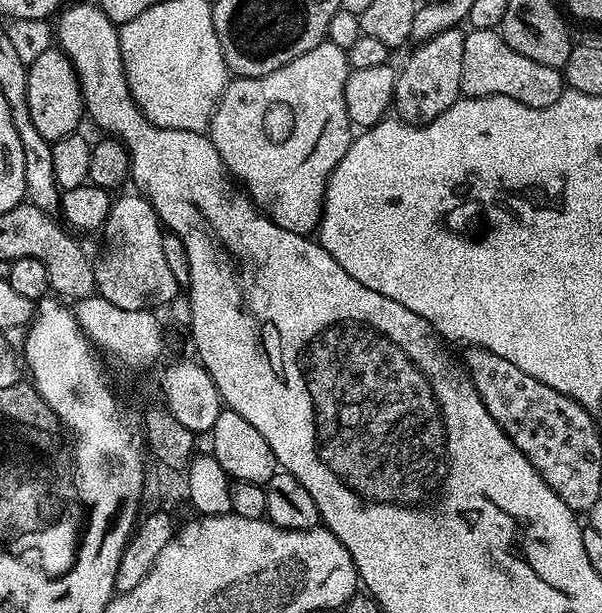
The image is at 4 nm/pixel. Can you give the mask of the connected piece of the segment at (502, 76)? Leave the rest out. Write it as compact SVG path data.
M471 29L465 36L465 55L461 58L461 93L463 97L508 97L517 99L534 109L544 109L565 91L565 77L545 63L525 59L509 43L505 43L502 33L494 29Z

